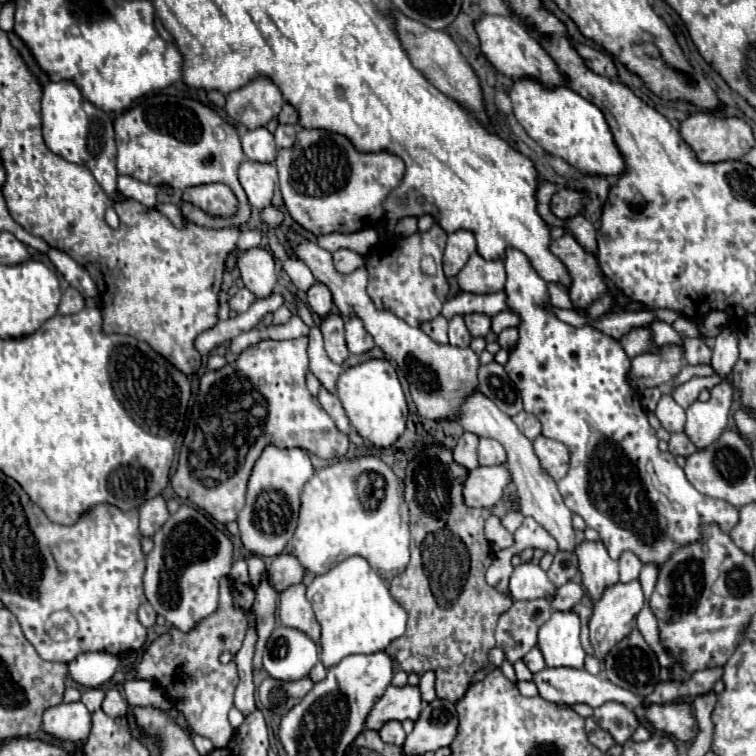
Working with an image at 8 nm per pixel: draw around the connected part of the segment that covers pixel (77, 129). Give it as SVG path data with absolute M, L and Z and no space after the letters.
M50 82L42 94L42 132L46 146L68 162L84 164L98 178L106 194L116 196L116 144L112 116L92 106L72 82Z

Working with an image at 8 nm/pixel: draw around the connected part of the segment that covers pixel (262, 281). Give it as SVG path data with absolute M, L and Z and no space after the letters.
M250 248L238 254L238 270L242 282L256 298L266 298L272 294L276 284L276 260L264 248Z

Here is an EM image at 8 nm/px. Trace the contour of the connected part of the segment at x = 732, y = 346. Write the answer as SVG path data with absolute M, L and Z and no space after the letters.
M724 328L716 340L714 340L714 348L712 348L712 368L716 370L718 376L726 378L732 370L732 366L738 360L738 336Z

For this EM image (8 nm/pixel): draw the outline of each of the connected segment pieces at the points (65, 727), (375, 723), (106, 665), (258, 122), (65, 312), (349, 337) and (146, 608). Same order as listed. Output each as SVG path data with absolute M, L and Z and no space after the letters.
M82 702L58 704L44 712L42 728L56 740L80 742L90 732L90 712Z
M388 686L388 690L384 692L384 696L372 706L372 712L366 718L364 728L370 730L378 730L380 726L392 722L392 720L412 720L416 722L416 718L420 716L420 692L418 686L406 686L406 688L394 688Z
M86 652L68 664L68 674L74 682L86 688L100 688L114 676L120 658L108 652Z
M256 78L244 88L228 94L224 110L234 124L244 124L248 130L254 130L276 118L282 104L280 90L268 78Z
M68 288L66 292L64 292L64 296L62 296L62 302L60 302L60 306L58 306L58 314L62 314L62 316L70 316L70 314L76 314L76 312L80 312L82 308L84 308L84 298L80 296L80 292L78 290L74 290L74 288Z
M348 318L346 320L346 344L348 344L350 354L354 354L354 356L366 354L374 348L374 340L366 332L360 318Z
M144 602L144 604L140 606L140 610L138 610L138 620L140 620L140 624L146 626L146 628L156 626L156 612L154 612L154 608L152 608L148 602Z

